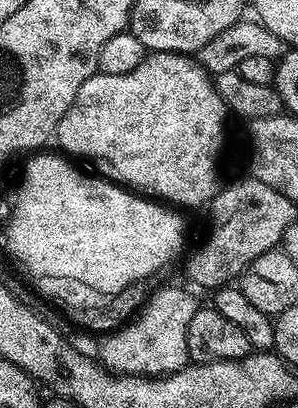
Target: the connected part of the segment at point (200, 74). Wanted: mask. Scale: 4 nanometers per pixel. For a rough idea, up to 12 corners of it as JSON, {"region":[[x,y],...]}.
{"region":[[192,55],[79,86],[55,133],[104,179],[208,205],[227,109]]}

